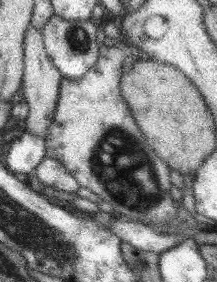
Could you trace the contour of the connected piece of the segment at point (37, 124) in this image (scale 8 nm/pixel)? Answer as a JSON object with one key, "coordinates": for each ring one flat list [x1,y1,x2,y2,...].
{"coordinates":[[30,26,27,29,24,43,24,79,21,89,25,96,24,100,29,105,29,116,25,118,25,128,27,133,46,139,49,135,49,129,52,129,53,117,55,117,55,110,59,101,60,84,64,76,57,70,51,57,47,54,41,30]]}

